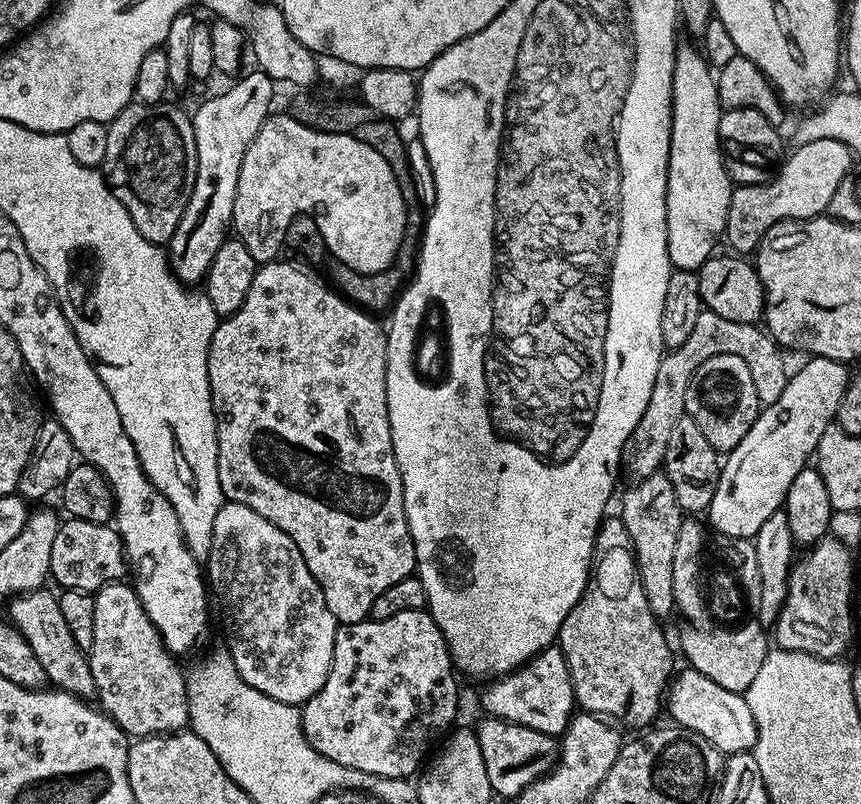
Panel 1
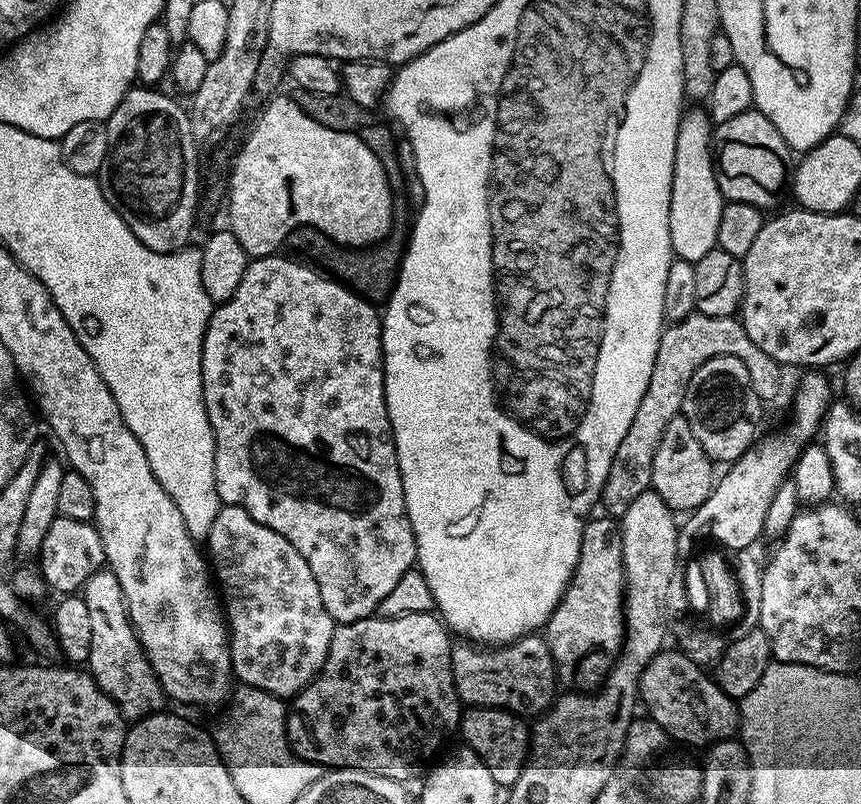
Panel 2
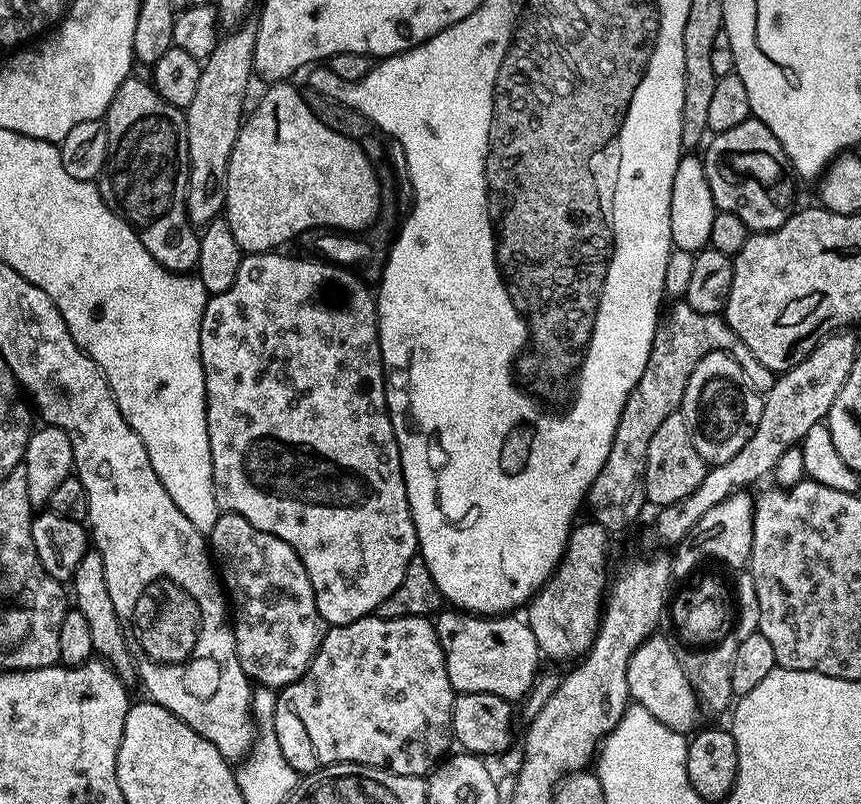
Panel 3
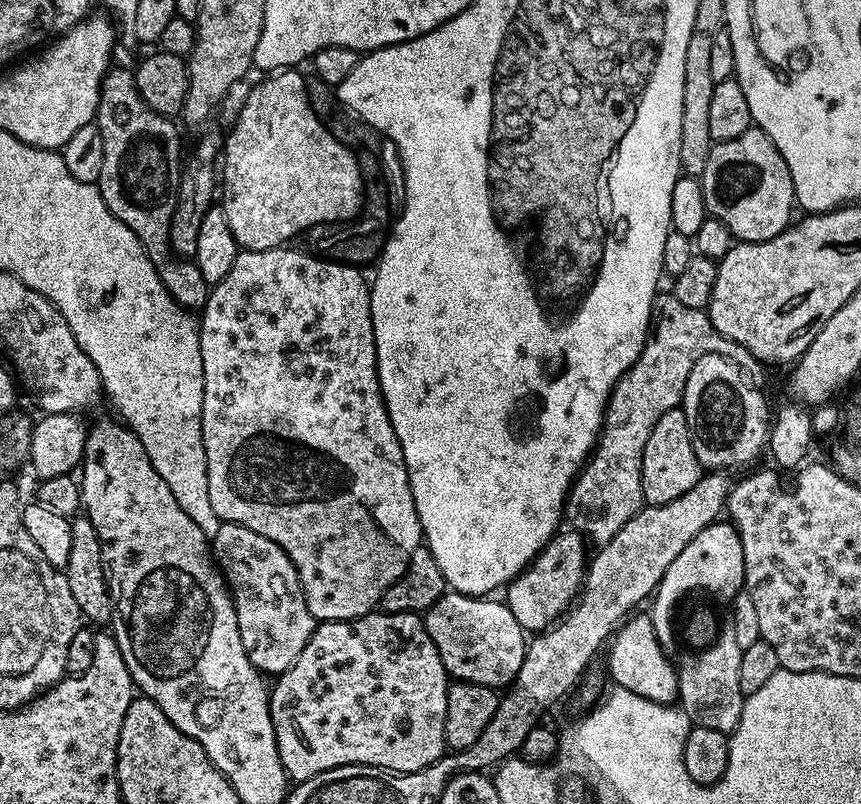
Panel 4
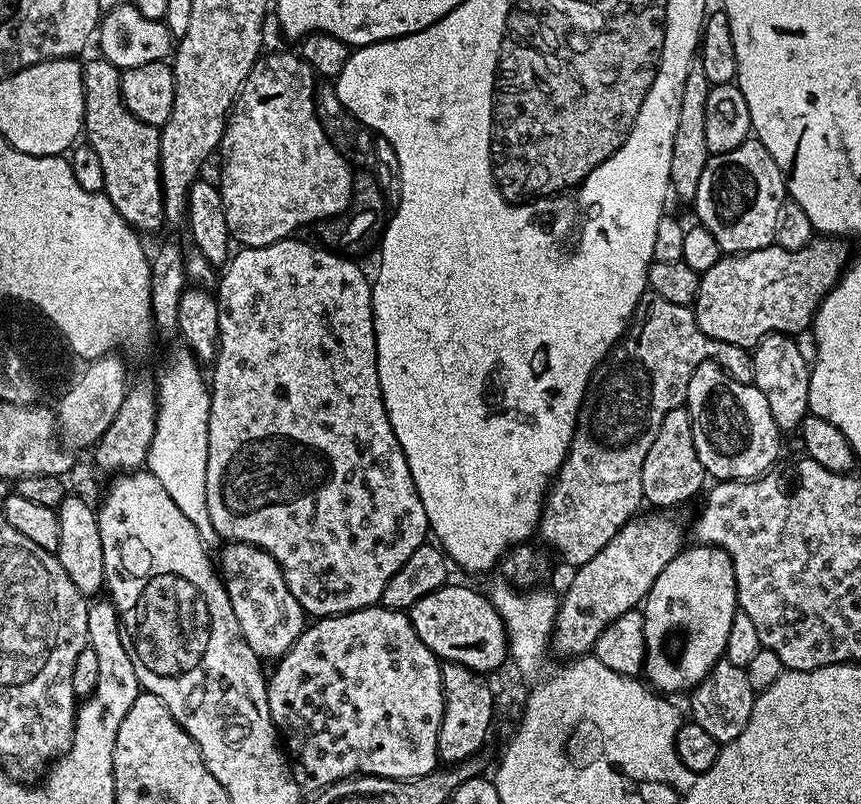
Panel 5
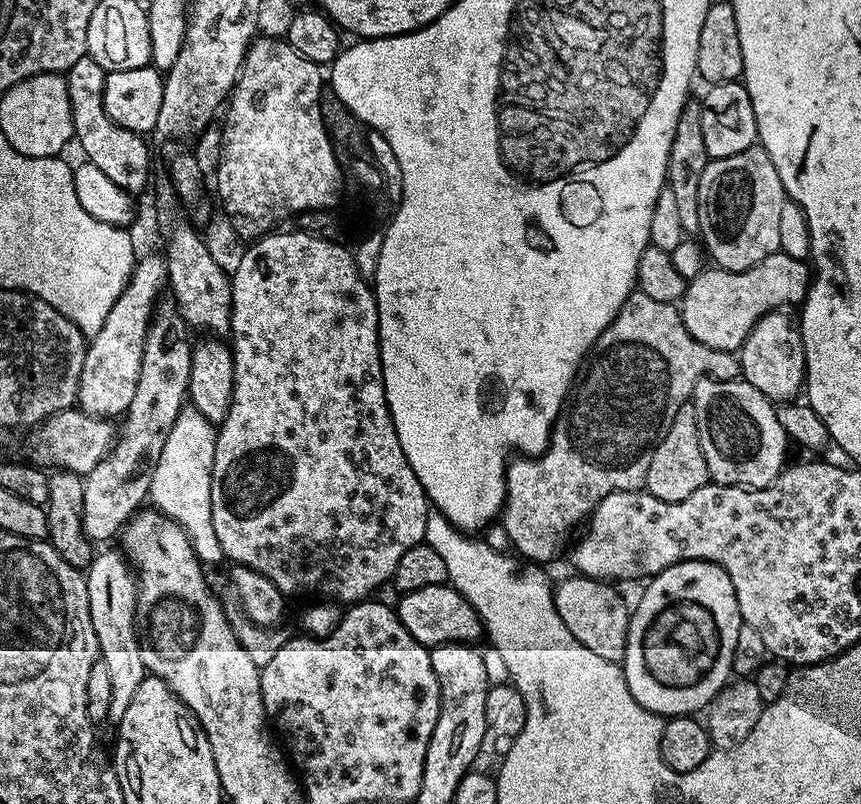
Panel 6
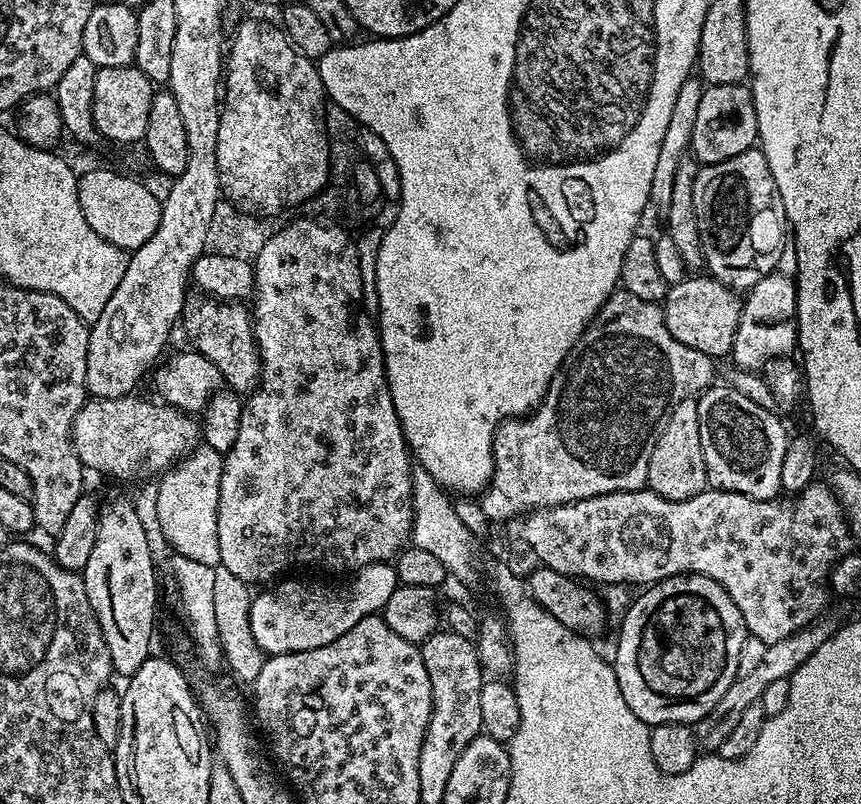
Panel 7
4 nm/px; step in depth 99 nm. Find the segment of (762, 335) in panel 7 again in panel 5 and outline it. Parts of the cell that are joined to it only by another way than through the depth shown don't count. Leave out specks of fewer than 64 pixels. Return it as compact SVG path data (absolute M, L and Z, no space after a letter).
M772 333L760 340L753 349L754 385L766 396L767 406L774 422L780 427L781 433L794 433L801 427L801 422L808 415L809 378L811 365L798 346L795 337L787 333Z

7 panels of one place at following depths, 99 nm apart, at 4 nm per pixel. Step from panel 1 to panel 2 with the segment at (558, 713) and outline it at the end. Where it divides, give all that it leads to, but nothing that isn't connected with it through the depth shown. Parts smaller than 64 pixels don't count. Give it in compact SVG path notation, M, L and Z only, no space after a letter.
M540 634L523 636L513 644L496 647L471 642L453 643L452 677L456 693L465 705L507 708L521 718L536 718L547 712L558 692L554 658L550 646Z

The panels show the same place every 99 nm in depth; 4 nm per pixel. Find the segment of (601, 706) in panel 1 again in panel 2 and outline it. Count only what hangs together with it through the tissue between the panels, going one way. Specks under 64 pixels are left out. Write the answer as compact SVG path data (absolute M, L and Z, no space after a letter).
M589 519L582 530L582 546L578 562L554 614L550 614L542 629L544 641L550 646L554 658L559 683L568 690L595 690L604 683L608 671L616 661L621 646L624 645L624 563L622 562L622 542L615 519Z

